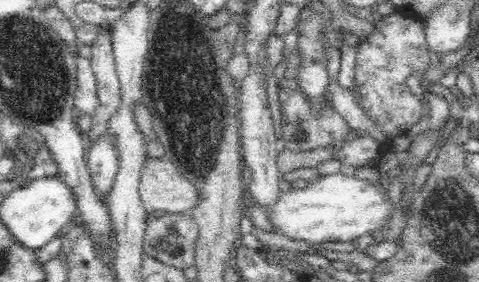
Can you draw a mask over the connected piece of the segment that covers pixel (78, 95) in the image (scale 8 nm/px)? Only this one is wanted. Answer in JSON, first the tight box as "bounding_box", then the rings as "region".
{"bounding_box":[74,56,98,118],"region":[[[77,56],[77,88],[74,94],[74,108],[77,113],[89,114],[92,118],[98,104],[97,81],[89,58]]]}

